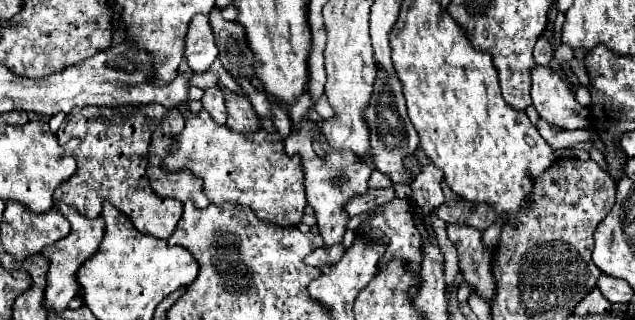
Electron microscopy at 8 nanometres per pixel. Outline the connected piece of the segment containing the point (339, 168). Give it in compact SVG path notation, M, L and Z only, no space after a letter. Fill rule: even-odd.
M304 91L304 95L296 101L296 105L288 111L290 119L294 125L300 125L298 131L290 133L290 137L286 139L286 153L292 157L292 155L300 155L302 159L302 165L306 169L306 197L308 197L308 205L314 209L314 217L318 221L318 229L320 229L320 235L324 239L324 247L330 247L330 245L336 245L336 243L342 243L342 237L346 233L346 221L348 221L348 215L344 213L344 203L360 193L364 193L368 189L368 179L370 179L370 173L372 173L372 167L360 159L354 157L352 151L336 151L336 149L326 149L326 159L322 159L320 155L316 155L316 151L312 149L312 141L318 139L318 127L310 121L306 121L306 113L310 111L312 107L312 101L308 97L308 93ZM338 177L348 177L348 181L344 181L342 185L334 187L332 181L338 179Z

